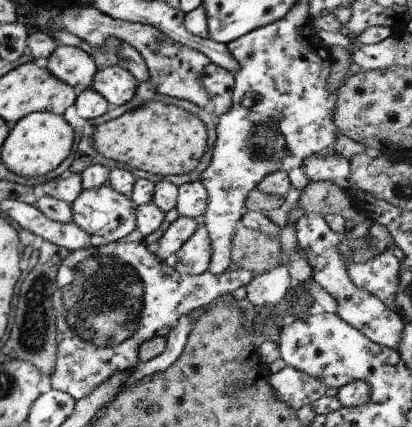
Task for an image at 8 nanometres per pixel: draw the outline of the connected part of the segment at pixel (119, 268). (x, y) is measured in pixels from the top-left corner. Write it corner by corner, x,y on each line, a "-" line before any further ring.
147,240
138,242
113,242
95,248
82,248
67,252
61,260
55,277
55,292
51,297
55,310
55,364
49,375
50,386
69,394
74,400
85,398
101,382
115,372
131,370
137,363
137,350
151,338
163,338
175,328
181,316
195,308
203,308
221,294
231,294
235,288
245,286
254,274
230,266
221,274
203,271
198,275
179,274
173,267
159,260
145,247

